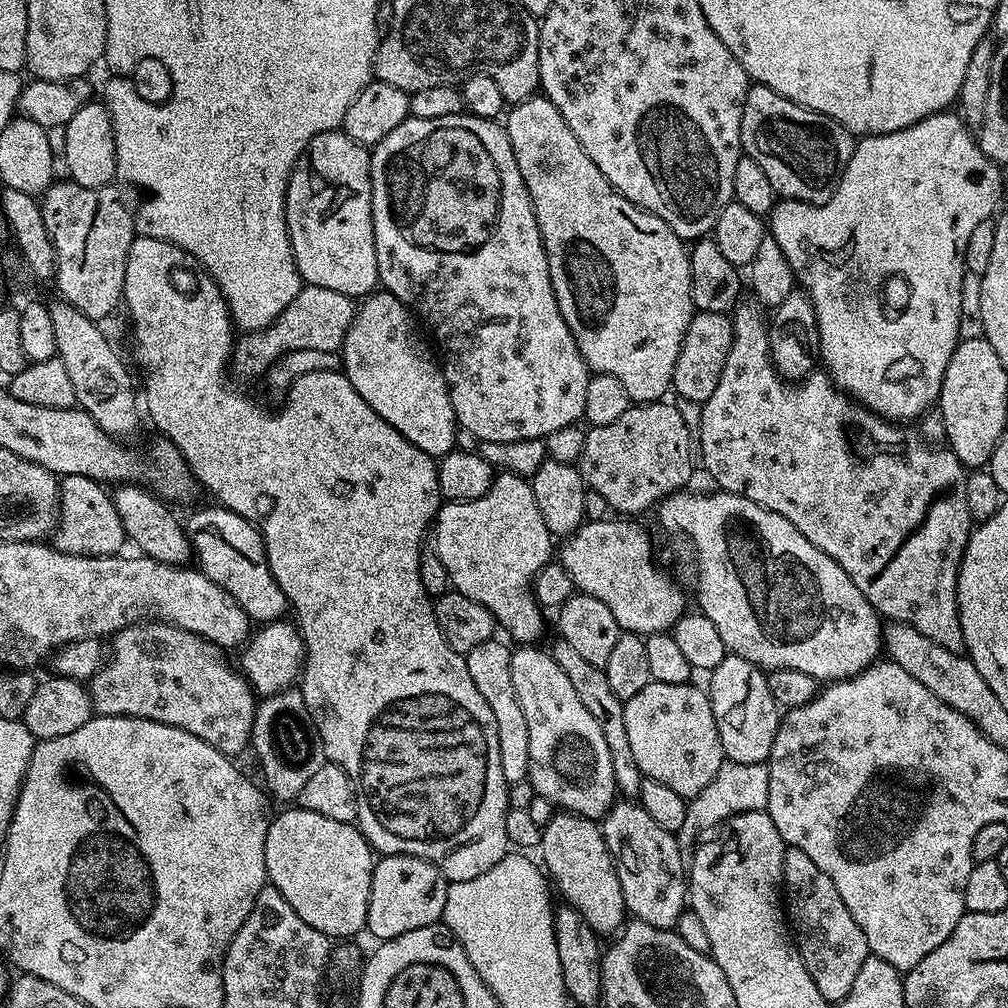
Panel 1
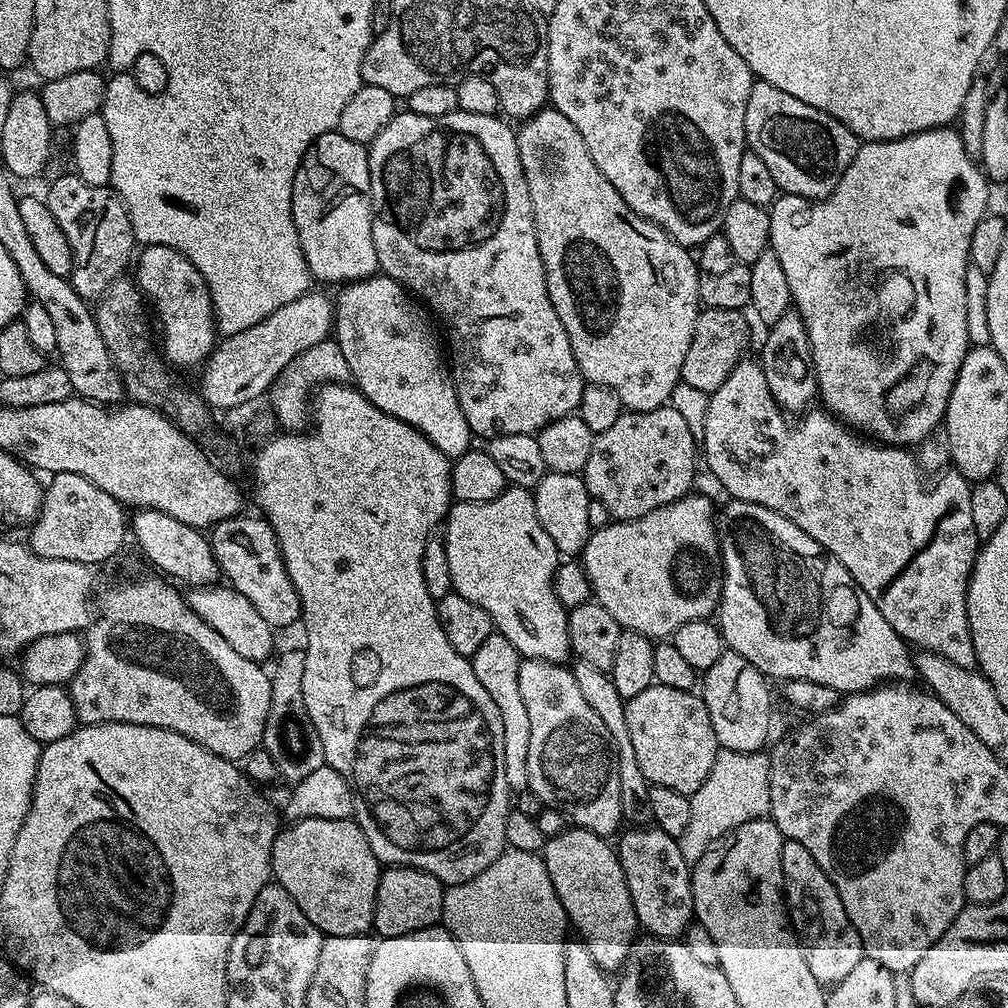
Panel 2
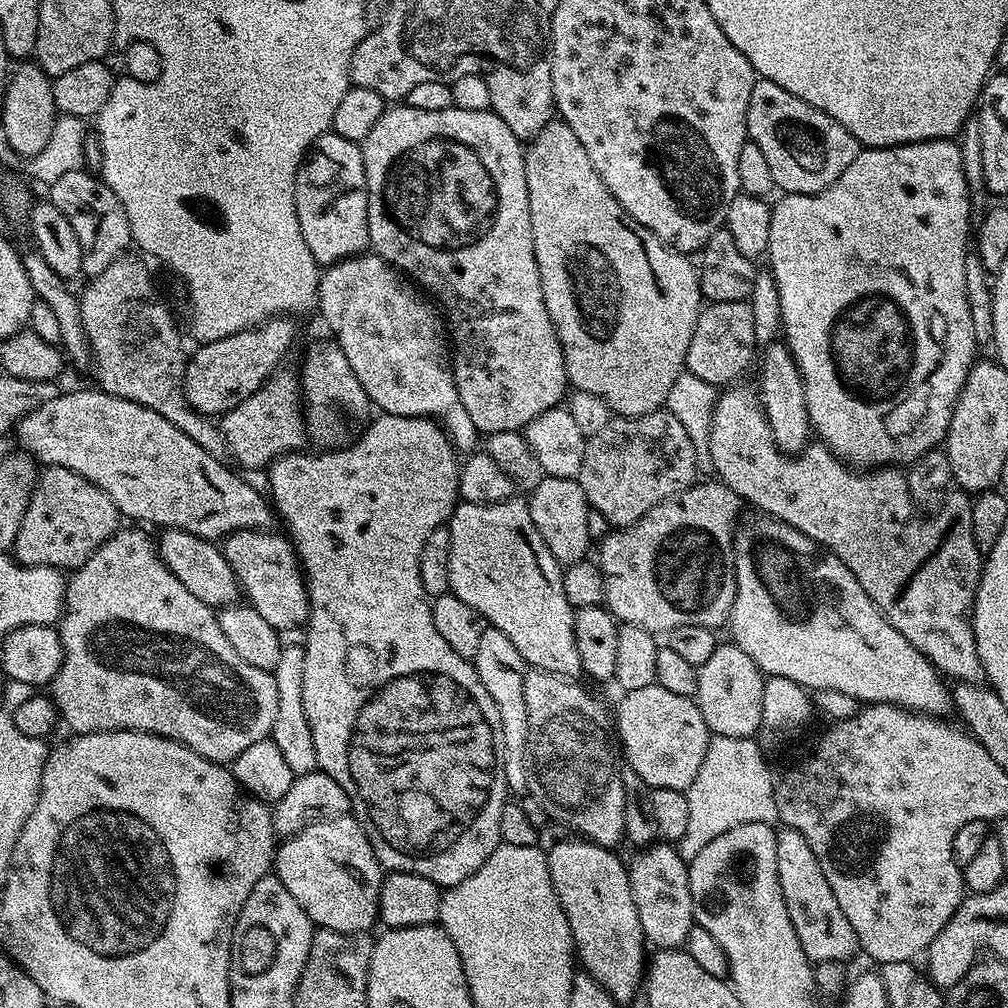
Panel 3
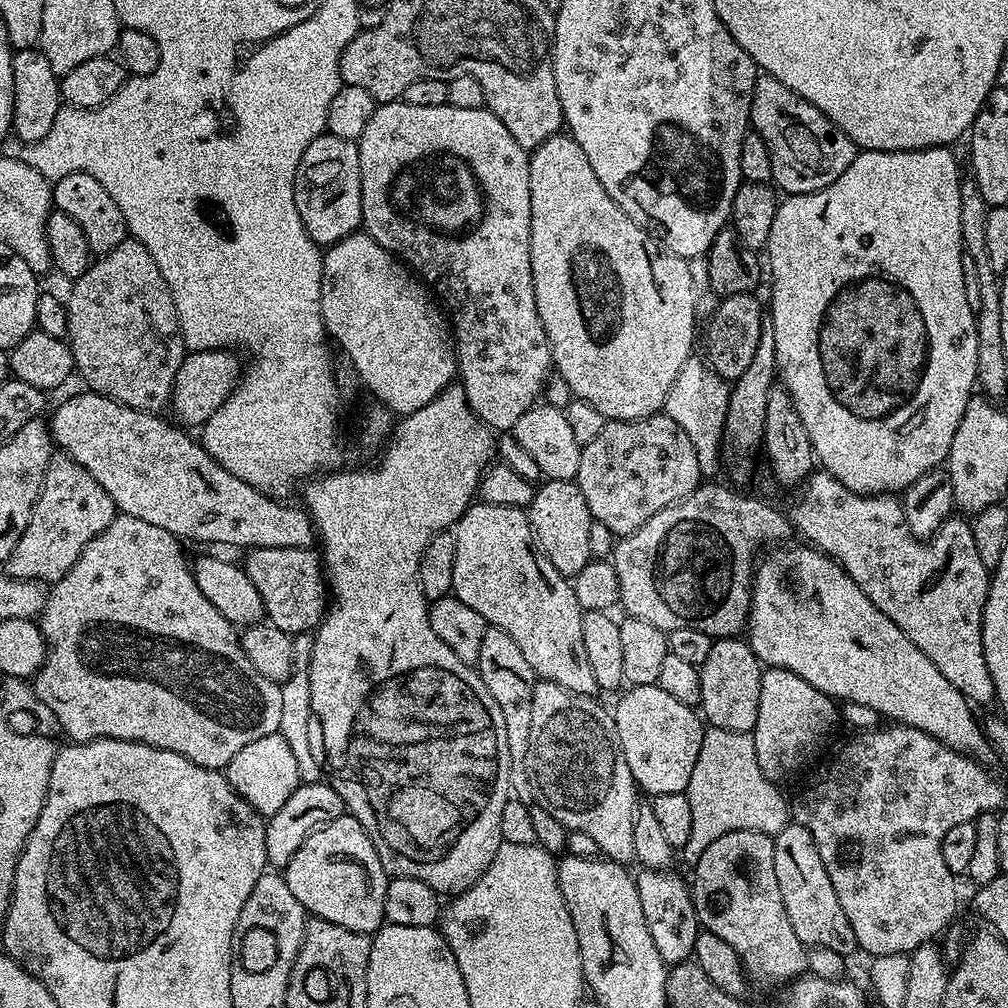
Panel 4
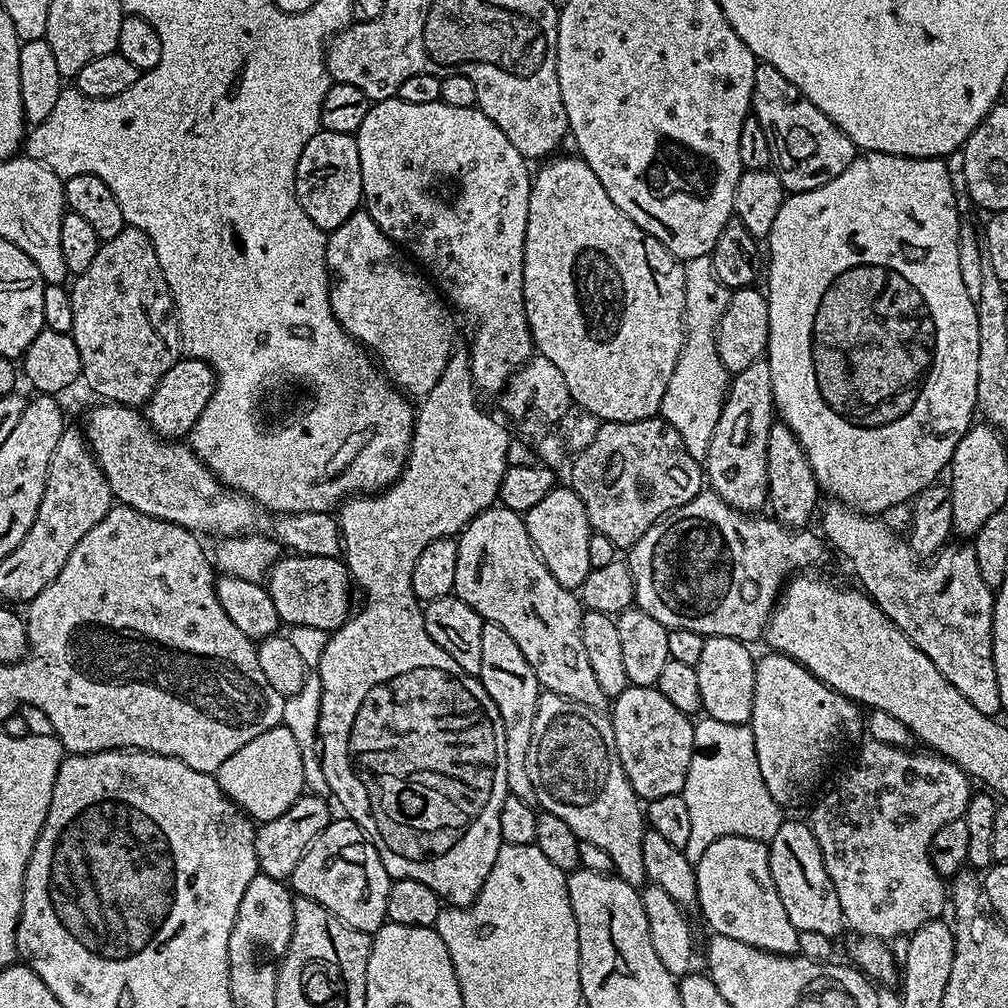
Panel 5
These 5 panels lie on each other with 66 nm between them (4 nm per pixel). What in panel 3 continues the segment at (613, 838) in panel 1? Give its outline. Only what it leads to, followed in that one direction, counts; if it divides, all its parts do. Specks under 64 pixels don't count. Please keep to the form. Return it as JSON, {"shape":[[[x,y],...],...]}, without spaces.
{"shape":[[[657,842],[639,853],[633,864],[627,865],[630,894],[634,894],[634,906],[638,910],[638,922],[642,922],[644,939],[653,949],[683,949],[690,930],[696,924],[694,902],[690,898],[688,864],[671,843]]]}

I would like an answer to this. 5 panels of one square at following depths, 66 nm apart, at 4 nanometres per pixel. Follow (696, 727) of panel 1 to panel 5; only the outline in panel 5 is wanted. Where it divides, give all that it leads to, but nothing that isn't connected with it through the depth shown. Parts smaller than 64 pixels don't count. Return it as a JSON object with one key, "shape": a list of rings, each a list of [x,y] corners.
{"shape":[[[629,686],[622,690],[612,701],[610,719],[614,726],[614,742],[618,746],[618,758],[622,762],[622,770],[626,770],[626,778],[641,801],[654,798],[666,798],[666,794],[681,794],[684,791],[686,774],[690,770],[690,758],[694,754],[694,724],[682,710],[678,710],[654,686],[637,688]]]}

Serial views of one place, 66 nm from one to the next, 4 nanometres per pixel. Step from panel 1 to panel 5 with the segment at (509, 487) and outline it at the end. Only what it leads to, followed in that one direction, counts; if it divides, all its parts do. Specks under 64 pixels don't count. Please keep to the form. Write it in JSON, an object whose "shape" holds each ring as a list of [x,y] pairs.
{"shape":[[[503,506],[485,508],[459,533],[456,545],[458,571],[454,574],[455,595],[470,605],[487,623],[502,626],[506,634],[518,642],[518,650],[522,650],[526,662],[530,662],[543,691],[582,702],[591,708],[603,709],[606,697],[602,694],[602,686],[598,686],[598,681],[594,679],[594,670],[582,647],[582,618],[585,613],[582,601],[573,589],[562,587],[558,578],[546,570],[526,530],[523,515]]]}

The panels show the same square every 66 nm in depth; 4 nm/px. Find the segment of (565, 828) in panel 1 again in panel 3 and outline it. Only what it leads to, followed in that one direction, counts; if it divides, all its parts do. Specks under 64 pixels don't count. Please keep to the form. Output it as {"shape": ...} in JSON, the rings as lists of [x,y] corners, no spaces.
{"shape":[[[572,838],[576,840],[560,840],[551,849],[547,849],[548,869],[550,870],[550,882],[554,886],[554,894],[558,894],[558,902],[562,906],[562,910],[568,919],[570,926],[570,934],[572,935],[573,945],[578,949],[578,960],[584,963],[583,971],[589,976],[593,976],[599,984],[611,994],[613,1000],[623,1002],[628,1000],[636,992],[636,987],[640,984],[640,975],[646,972],[646,956],[644,960],[644,948],[646,949],[646,941],[644,939],[644,931],[642,930],[642,922],[638,922],[638,910],[634,906],[634,894],[630,894],[630,882],[628,881],[628,869],[625,861],[620,861],[613,849],[603,848],[601,844],[593,844],[584,838]]]}

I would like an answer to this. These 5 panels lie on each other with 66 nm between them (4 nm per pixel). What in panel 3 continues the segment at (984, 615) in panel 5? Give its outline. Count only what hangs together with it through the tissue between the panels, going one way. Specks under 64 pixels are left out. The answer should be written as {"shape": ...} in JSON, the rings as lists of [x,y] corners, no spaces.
{"shape":[[[733,387],[731,390],[728,390],[733,390],[733,392],[728,392],[725,396],[723,393],[723,395],[719,397],[716,403],[716,410],[712,415],[710,456],[712,458],[712,472],[715,473],[715,475],[720,475],[717,476],[719,483],[725,484],[730,490],[734,490],[734,494],[738,494],[741,501],[748,503],[749,500],[754,507],[761,508],[761,510],[764,511],[761,513],[767,514],[771,519],[781,520],[782,523],[788,524],[792,528],[797,528],[802,534],[806,534],[813,542],[820,545],[821,548],[827,548],[829,552],[833,552],[833,554],[847,566],[850,570],[850,574],[854,574],[854,578],[860,583],[862,590],[866,590],[866,594],[880,608],[880,613],[888,619],[890,626],[894,626],[894,630],[898,630],[898,634],[902,634],[902,638],[906,638],[906,642],[910,642],[910,646],[914,646],[927,660],[931,660],[932,666],[937,672],[943,674],[952,682],[979,685],[981,681],[984,680],[984,667],[982,666],[982,658],[978,658],[978,646],[976,645],[974,630],[972,629],[972,607],[976,605],[976,591],[980,585],[982,553],[980,547],[974,542],[974,534],[970,526],[972,500],[969,499],[963,491],[956,490],[956,493],[954,493],[948,501],[945,499],[943,503],[939,505],[941,508],[937,516],[932,516],[929,520],[919,520],[918,517],[912,516],[914,501],[912,495],[908,492],[908,482],[903,471],[897,470],[892,466],[884,466],[879,470],[869,471],[872,472],[869,476],[859,476],[858,473],[851,472],[851,470],[856,470],[841,463],[841,461],[820,442],[809,443],[808,447],[805,448],[800,455],[791,458],[776,447],[774,438],[770,434],[768,419],[764,416],[764,410],[759,399],[756,399],[753,395],[751,397],[740,388],[735,388],[736,387]]]}

